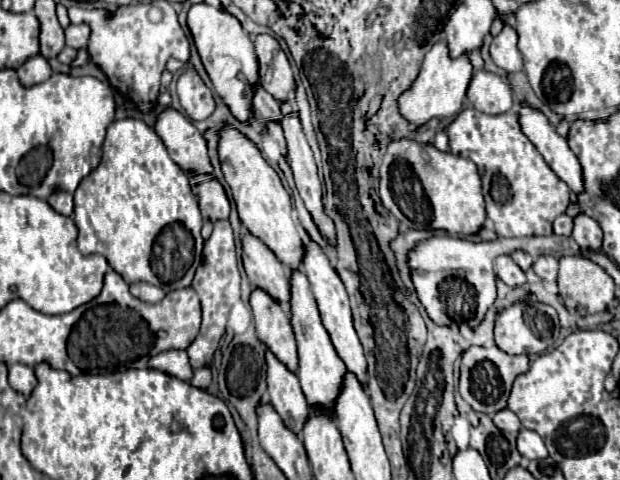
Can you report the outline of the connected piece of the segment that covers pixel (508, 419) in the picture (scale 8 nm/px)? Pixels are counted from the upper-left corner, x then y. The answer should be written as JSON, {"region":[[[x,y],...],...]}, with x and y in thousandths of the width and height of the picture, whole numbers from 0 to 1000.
{"region":[[[821,850],[802,858],[802,863],[795,867],[795,879],[798,879],[802,892],[808,892],[808,896],[815,896],[815,900],[824,900],[824,904],[834,904],[834,900],[840,896],[837,871],[834,871]]]}

